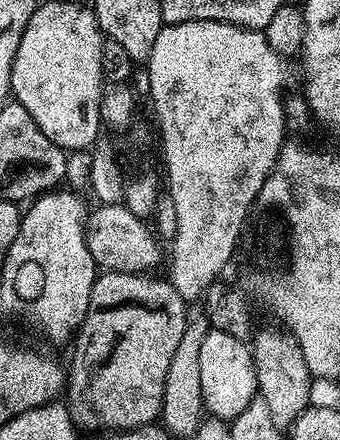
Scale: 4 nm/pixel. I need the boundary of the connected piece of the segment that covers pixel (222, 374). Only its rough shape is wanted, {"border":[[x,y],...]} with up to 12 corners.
{"border":[[210,329],[205,411],[231,421],[258,394],[250,344]]}

